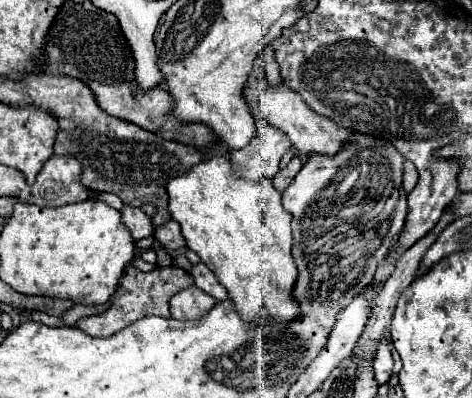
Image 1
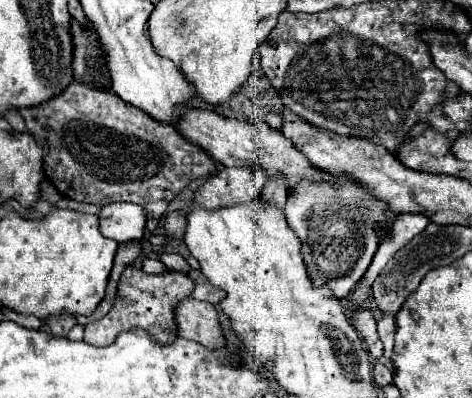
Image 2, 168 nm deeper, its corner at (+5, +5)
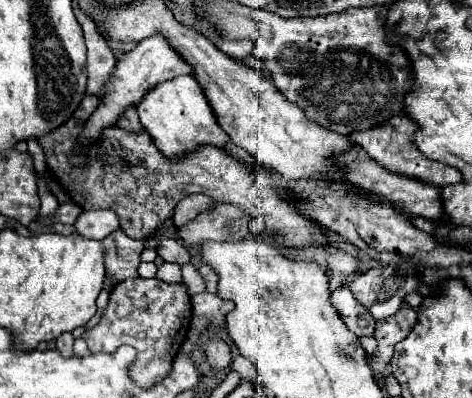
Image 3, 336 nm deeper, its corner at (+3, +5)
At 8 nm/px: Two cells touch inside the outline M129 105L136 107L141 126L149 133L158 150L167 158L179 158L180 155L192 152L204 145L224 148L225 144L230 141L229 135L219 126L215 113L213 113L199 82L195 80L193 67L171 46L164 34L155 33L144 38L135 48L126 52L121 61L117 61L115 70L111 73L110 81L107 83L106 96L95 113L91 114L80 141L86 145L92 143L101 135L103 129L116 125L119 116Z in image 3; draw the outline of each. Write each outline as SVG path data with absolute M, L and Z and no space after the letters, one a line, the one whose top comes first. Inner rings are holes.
M155 33L148 38L144 38L135 48L126 52L121 61L117 61L115 70L111 73L110 81L107 83L106 96L102 99L101 105L95 110L95 113L91 114L80 141L86 145L92 143L101 135L103 129L107 126L116 125L121 113L129 105L136 106L142 96L152 89L152 86L179 75L194 76L193 67L171 46L167 36Z
M174 76L152 86L135 107L141 126L167 158L179 158L204 145L224 148L230 141L229 135L219 126L215 113L194 76Z

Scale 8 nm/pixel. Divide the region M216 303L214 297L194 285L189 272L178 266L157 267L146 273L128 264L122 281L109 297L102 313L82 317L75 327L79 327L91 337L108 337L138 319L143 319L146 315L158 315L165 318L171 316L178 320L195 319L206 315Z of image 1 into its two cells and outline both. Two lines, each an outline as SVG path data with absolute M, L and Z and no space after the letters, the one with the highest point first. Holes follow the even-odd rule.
M128 264L125 267L122 281L119 282L118 288L109 297L102 313L96 313L89 317L82 317L75 327L79 327L91 337L108 337L118 333L124 327L131 325L138 319L143 319L146 315L158 315L165 318L171 316L169 310L169 301L178 291L194 285L194 280L189 272L178 266L157 267L149 272L141 271Z
M196 285L178 291L169 301L171 317L178 320L200 318L211 311L217 301Z

